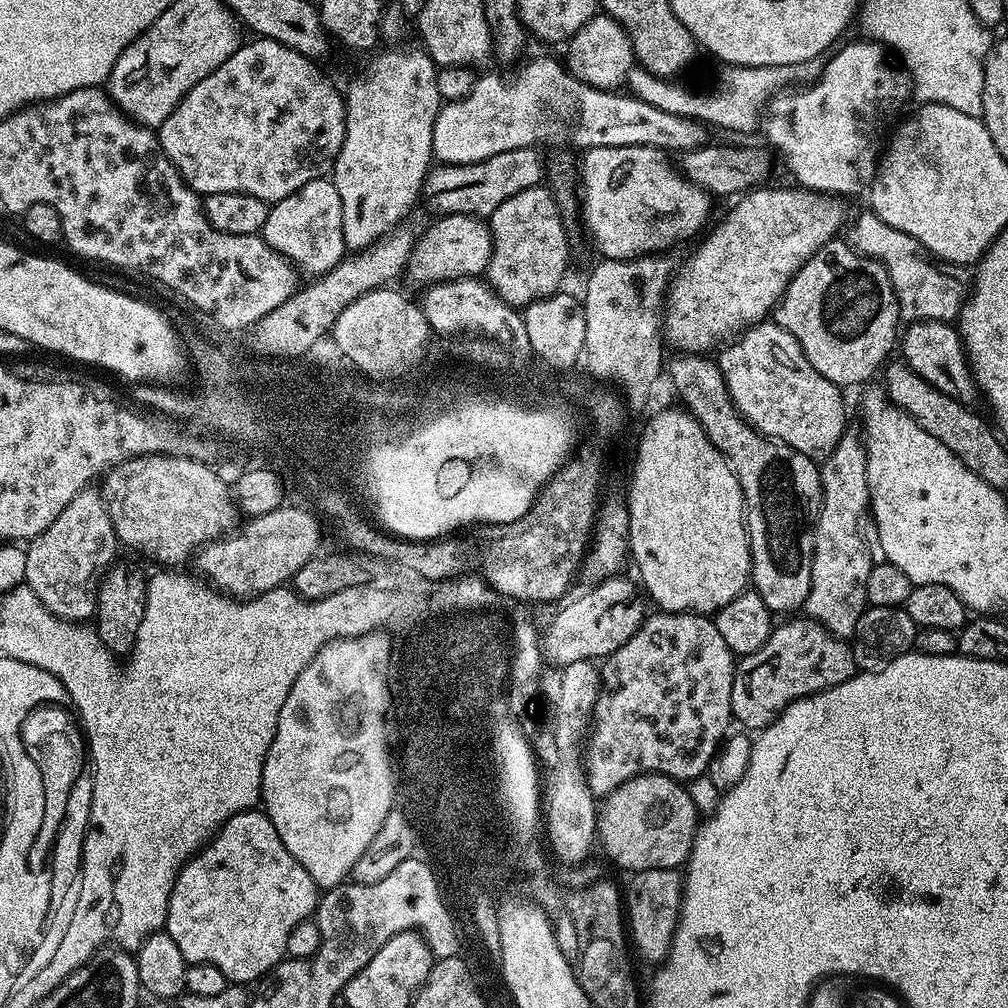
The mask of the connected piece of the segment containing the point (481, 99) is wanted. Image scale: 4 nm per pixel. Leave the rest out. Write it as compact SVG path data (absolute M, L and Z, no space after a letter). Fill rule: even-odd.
M536 56L509 76L477 75L468 94L452 98L449 104L448 101L441 103L440 112L434 122L433 157L440 164L473 164L486 158L494 158L494 154L506 154L506 150L536 148L546 142L572 143L579 150L650 146L668 154L679 154L703 148L709 143L709 129L691 116L666 114L666 110L658 110L658 106L650 106L650 102L642 102L634 95L619 96L619 91L595 88L573 76L561 61L560 64L548 56Z

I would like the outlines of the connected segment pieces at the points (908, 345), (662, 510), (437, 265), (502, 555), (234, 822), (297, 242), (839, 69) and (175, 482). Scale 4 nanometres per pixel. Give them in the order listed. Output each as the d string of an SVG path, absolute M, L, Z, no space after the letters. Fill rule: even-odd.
M918 320L909 323L907 327L902 332L903 363L914 370L914 374L930 382L930 386L934 386L942 394L954 397L959 404L975 405L978 389L972 369L966 366L964 343L960 341L959 331L943 320Z
M683 407L660 412L644 428L626 505L629 514L627 551L640 571L643 591L652 595L657 609L665 612L715 614L738 598L752 579L748 525L744 518L744 495L724 455L706 438L702 426Z
M457 212L441 215L424 233L419 233L409 256L406 276L419 286L441 284L443 280L476 278L487 273L491 257L492 229L483 219Z
M569 459L564 467L560 469L558 475L549 483L548 487L540 493L532 509L522 517L521 520L515 520L509 524L489 524L487 526L480 526L475 529L473 536L464 536L461 540L452 540L456 538L441 538L432 540L432 566L436 566L432 570L432 582L443 582L447 580L455 580L456 577L467 577L469 574L479 576L493 588L494 591L499 592L501 597L512 600L525 600L528 604L536 604L539 600L556 600L560 602L569 595L568 587L572 584L572 575L577 575L578 569L585 557L585 553L589 550L590 541L593 537L593 529L596 527L596 517L598 505L601 503L602 495L600 496L600 479L606 474L606 464L596 464L596 460L576 460Z
M249 810L239 812L228 819L221 827L219 832L213 835L212 839L199 849L185 863L184 867L176 874L176 884L172 888L172 897L168 903L168 919L166 921L167 934L178 944L178 950L182 950L185 960L189 964L213 964L226 974L229 982L244 986L247 980L256 980L259 976L264 976L273 971L281 960L285 959L287 953L286 940L290 938L290 932L298 922L309 919L318 908L318 887L312 880L310 874L291 856L289 850L283 845L278 836L278 830L271 824L268 815L260 810Z
M328 178L311 180L294 194L275 201L269 207L262 235L271 248L281 252L287 260L291 260L303 275L305 272L306 275L310 276L308 278L322 277L327 274L332 268L338 266L340 260L346 256L344 235L342 234L342 198L338 198L335 184Z
M859 39L853 44L841 43L827 57L828 65L825 63L821 67L820 75L811 81L810 86L781 90L770 100L770 108L780 115L780 120L769 126L767 143L776 144L778 156L780 151L785 166L796 175L795 183L801 188L821 194L835 194L840 198L858 195L876 179L876 169L882 155L882 141L890 132L888 123L897 119L896 111L907 102L908 96L910 100L913 95L908 73L899 63L894 62L889 49L874 40Z
M135 456L132 460L127 460L105 472L102 477L102 491L105 505L108 508L110 522L116 531L119 543L126 549L133 548L136 552L141 552L144 556L149 556L152 560L157 560L160 566L180 566L184 559L191 557L200 551L209 540L219 540L221 536L231 533L237 527L238 509L234 499L233 489L216 472L211 472L209 465L203 460L191 460L190 458L178 458L177 456Z

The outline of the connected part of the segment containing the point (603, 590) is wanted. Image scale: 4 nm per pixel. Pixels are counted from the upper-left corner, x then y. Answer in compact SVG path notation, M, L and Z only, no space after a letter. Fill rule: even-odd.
M617 574L602 580L589 587L589 592L582 593L577 600L569 599L557 607L561 608L553 614L548 629L543 629L540 638L540 654L545 665L553 664L553 669L559 670L583 660L596 662L630 642L644 621L646 609L640 601L637 585L622 577Z

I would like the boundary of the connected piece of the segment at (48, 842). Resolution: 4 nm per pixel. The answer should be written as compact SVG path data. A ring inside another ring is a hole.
M34 706L29 707L24 717L21 717L18 725L18 742L20 742L21 751L31 760L33 767L37 767L42 784L46 788L46 799L44 802L44 812L42 813L42 826L35 828L35 836L33 836L33 845L31 846L30 858L36 860L38 856L47 857L53 843L50 837L54 835L63 818L66 810L66 802L68 788L74 782L79 774L82 761L77 756L36 756L36 752L32 752L32 748L28 748L28 740L36 740L36 732L44 732L44 736L56 736L56 728L64 728L64 724L56 724L56 716L60 716L60 712L67 712L64 706Z

